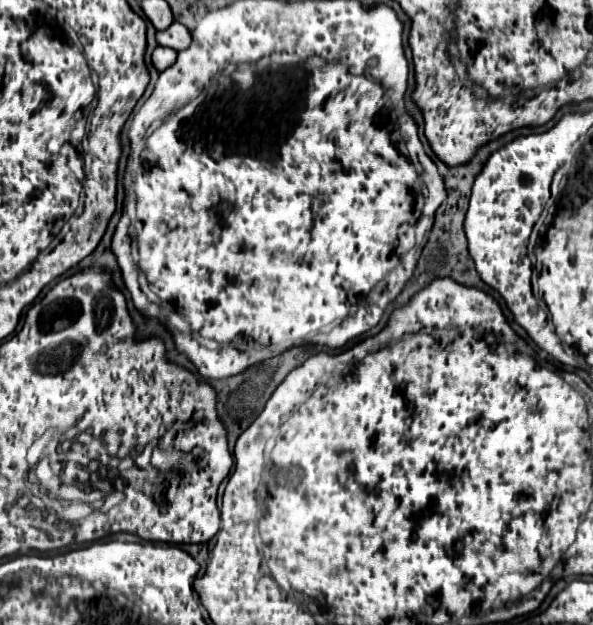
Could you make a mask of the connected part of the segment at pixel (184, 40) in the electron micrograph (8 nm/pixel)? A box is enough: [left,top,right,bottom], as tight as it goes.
[156,22,192,52]

